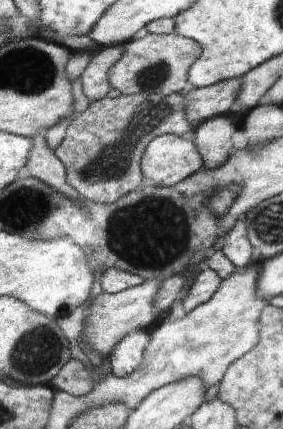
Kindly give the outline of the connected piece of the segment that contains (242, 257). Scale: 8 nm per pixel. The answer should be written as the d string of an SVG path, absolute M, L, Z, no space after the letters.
M237 219L232 228L227 231L222 252L236 268L245 267L257 258L256 251L248 238L246 223L243 220Z

